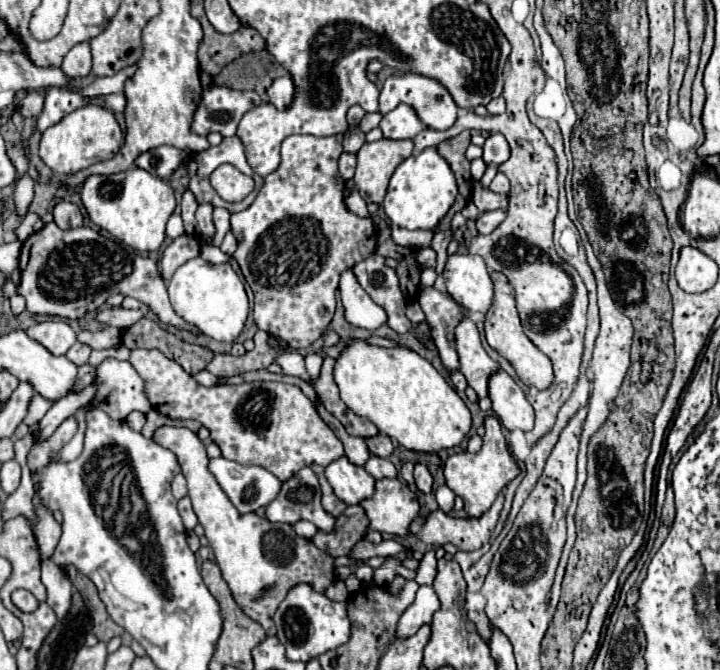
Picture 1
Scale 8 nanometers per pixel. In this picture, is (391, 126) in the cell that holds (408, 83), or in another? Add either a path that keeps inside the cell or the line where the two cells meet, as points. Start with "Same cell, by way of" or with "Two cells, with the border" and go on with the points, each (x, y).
Two cells, with the border (384, 114), (392, 111), (399, 104), (408, 104), (411, 105), (411, 108), (415, 109), (419, 120), (426, 127)

